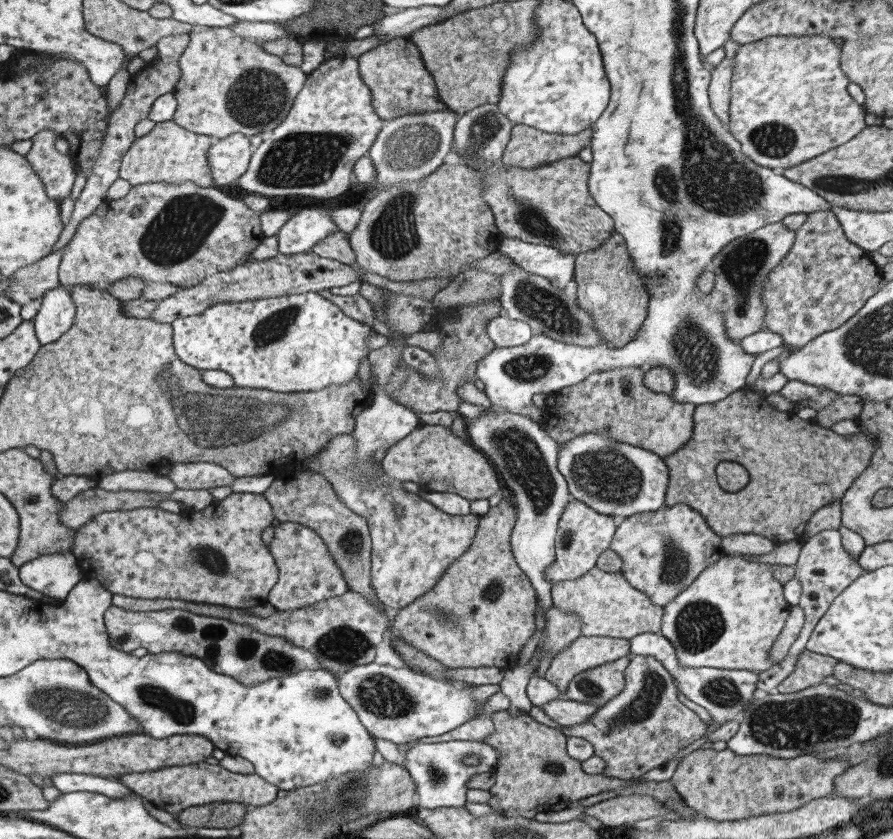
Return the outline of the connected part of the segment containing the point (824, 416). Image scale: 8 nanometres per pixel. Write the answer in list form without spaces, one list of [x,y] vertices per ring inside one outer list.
[[[840,395],[823,408],[816,410],[815,422],[819,427],[829,429],[839,420],[855,420],[862,409],[862,398],[855,395]]]

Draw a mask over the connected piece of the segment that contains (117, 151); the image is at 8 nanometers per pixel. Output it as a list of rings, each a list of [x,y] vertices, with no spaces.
[[[169,34],[160,38],[155,44],[157,49],[156,56],[149,62],[145,62],[144,67],[139,72],[131,75],[124,97],[121,98],[117,106],[110,112],[110,119],[101,150],[97,158],[94,159],[92,170],[85,175],[86,181],[82,191],[74,200],[71,217],[69,217],[67,224],[61,228],[61,234],[50,253],[63,249],[74,235],[81,221],[87,218],[101,204],[101,201],[106,198],[107,189],[111,186],[112,182],[117,180],[122,156],[124,156],[126,150],[129,150],[131,143],[135,139],[133,126],[139,120],[143,120],[143,118],[148,116],[150,106],[158,96],[168,94],[177,85],[177,81],[181,77],[178,60],[183,50],[185,50],[188,40],[187,34]]]

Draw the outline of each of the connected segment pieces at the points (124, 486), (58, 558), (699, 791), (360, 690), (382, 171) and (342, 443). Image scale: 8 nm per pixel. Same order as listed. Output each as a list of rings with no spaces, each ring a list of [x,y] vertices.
[[[125,470],[111,473],[96,480],[97,487],[108,492],[142,491],[157,494],[169,494],[176,490],[173,482],[155,471],[138,472],[137,470]]]
[[[71,552],[43,554],[25,562],[17,572],[27,588],[59,601],[83,578]]]
[[[727,747],[719,751],[695,749],[677,763],[670,780],[691,810],[703,818],[728,821],[789,812],[813,799],[831,796],[833,779],[849,766],[847,760],[819,759],[811,757],[811,753],[784,759],[763,753],[738,755]]]
[[[370,663],[353,666],[337,676],[338,693],[372,738],[381,738],[396,745],[411,743],[426,736],[440,736],[473,718],[479,704],[500,691],[498,684],[464,686],[457,681],[433,679],[408,667],[394,668]]]
[[[448,109],[404,114],[385,120],[367,152],[376,172],[373,182],[370,182],[371,188],[385,189],[404,180],[417,182],[437,170],[450,150],[452,132],[458,116]]]
[[[352,434],[333,437],[325,450],[303,459],[303,467],[324,476],[337,499],[365,518],[371,541],[370,585],[381,605],[399,610],[431,589],[448,566],[467,550],[478,516],[443,513],[419,496],[405,492],[402,482],[385,475],[380,464],[375,464],[376,479],[368,481],[353,468],[353,447]]]

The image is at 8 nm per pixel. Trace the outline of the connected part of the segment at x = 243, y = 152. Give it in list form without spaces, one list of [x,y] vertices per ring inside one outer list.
[[[235,133],[214,139],[206,154],[214,185],[234,186],[237,178],[248,167],[251,153],[249,138],[244,134]]]

